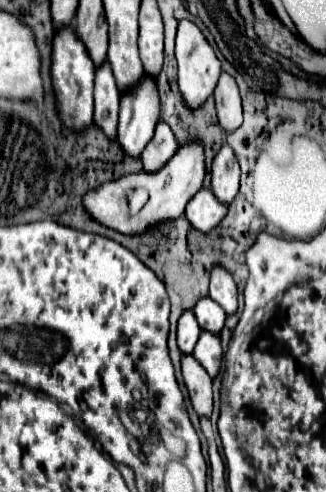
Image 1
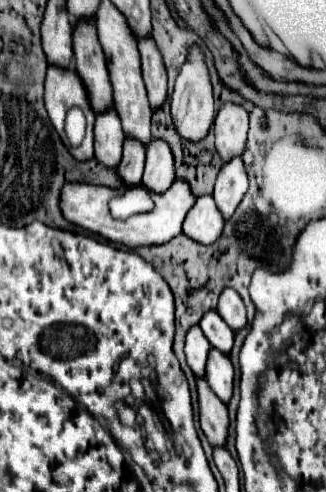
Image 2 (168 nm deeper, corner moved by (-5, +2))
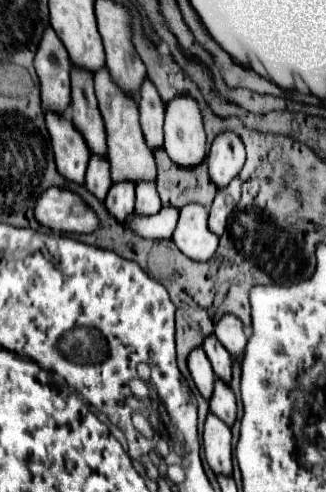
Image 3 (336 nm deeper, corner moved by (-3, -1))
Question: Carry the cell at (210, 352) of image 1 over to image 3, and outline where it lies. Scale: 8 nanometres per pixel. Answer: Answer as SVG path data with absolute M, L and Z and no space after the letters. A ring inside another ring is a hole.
M216 379L216 385L214 385L214 395L210 399L210 411L216 413L228 427L232 427L234 421L236 421L236 399L234 399L234 393L220 379Z

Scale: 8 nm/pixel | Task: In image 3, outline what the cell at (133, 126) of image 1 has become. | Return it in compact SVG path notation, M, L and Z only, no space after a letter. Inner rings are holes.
M134 183L112 185L104 203L106 203L108 213L118 223L126 223L126 219L134 213Z

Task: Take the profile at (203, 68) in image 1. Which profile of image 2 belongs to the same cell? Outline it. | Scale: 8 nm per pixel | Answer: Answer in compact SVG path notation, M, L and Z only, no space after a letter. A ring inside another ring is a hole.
M192 44L188 48L188 58L176 78L176 86L172 94L172 120L178 134L186 140L200 140L202 136L206 136L208 128L214 122L216 110L214 112L204 112L204 110L212 110L212 108L214 108L214 96L212 96L212 82L210 82L210 72L206 66L206 56L198 44Z

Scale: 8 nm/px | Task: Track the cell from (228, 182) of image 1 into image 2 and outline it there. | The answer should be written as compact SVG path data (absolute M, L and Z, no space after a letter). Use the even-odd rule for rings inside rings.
M234 156L234 160L222 164L214 186L216 206L226 220L234 214L246 190L248 190L248 176L246 176L244 162L240 156Z

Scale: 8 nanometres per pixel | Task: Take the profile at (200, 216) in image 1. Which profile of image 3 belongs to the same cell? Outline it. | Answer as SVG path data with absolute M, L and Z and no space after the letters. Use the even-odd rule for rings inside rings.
M198 203L182 207L172 241L192 261L208 261L218 247L218 237L208 229L208 211Z

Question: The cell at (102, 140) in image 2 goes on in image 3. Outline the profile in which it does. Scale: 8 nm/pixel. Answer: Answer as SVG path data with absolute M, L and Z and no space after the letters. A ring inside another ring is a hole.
M96 155L90 157L90 163L88 163L88 171L86 171L86 189L98 197L100 201L106 199L106 193L110 189L110 165L106 159L100 159Z

